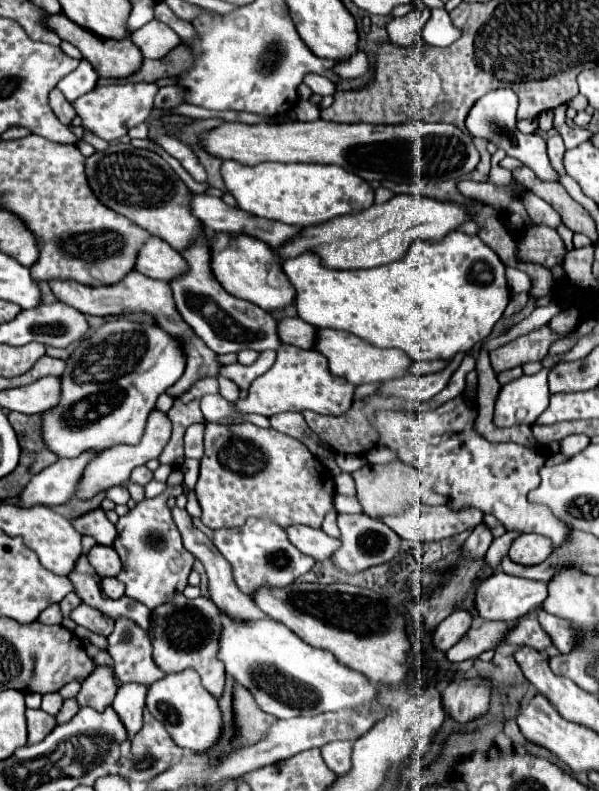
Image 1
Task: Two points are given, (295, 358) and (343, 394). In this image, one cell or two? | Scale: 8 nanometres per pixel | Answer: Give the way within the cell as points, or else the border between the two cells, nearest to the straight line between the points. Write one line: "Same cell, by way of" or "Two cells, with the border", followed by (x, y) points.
Same cell, by way of (302, 357)

